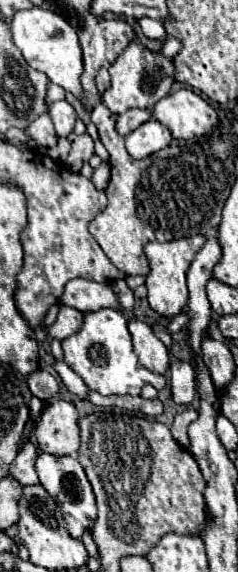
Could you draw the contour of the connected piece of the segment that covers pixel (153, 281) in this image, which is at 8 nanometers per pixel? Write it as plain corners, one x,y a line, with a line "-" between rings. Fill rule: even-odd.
197,235
197,237
187,237
187,239
175,239
175,241
167,241
167,243
147,243
145,245
145,253
147,253
147,259
151,263
151,273
147,275
147,299
149,299
149,307
153,311
157,311
159,315
163,317
175,317
179,315
185,307
187,307
187,301
189,301
189,291
187,291
187,285
185,285
185,275
187,275
187,269
195,257
195,253
205,245
205,237
203,235

